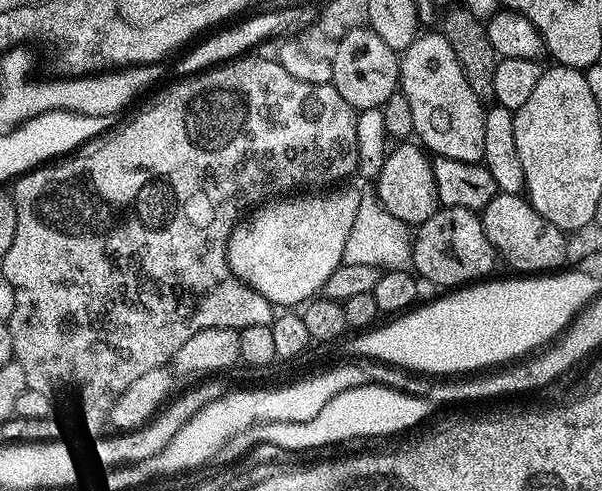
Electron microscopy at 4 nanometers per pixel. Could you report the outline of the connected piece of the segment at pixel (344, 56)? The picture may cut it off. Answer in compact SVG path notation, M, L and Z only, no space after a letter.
M370 27L349 31L335 41L331 84L339 92L341 99L345 99L345 103L349 103L356 111L380 108L387 102L389 95L399 89L399 57L396 50L391 49L389 43L385 43L385 39L381 39L381 35L377 35Z

